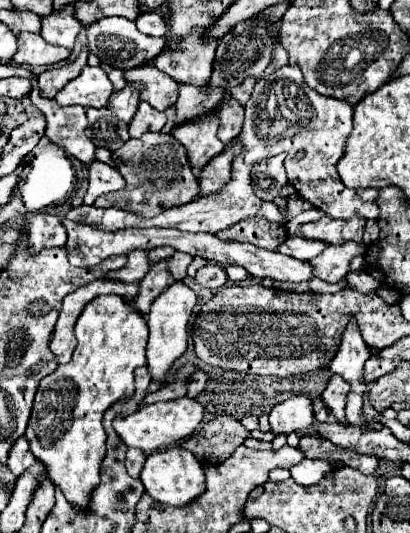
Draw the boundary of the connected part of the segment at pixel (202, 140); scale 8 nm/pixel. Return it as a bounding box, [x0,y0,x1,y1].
[173,111,225,177]

